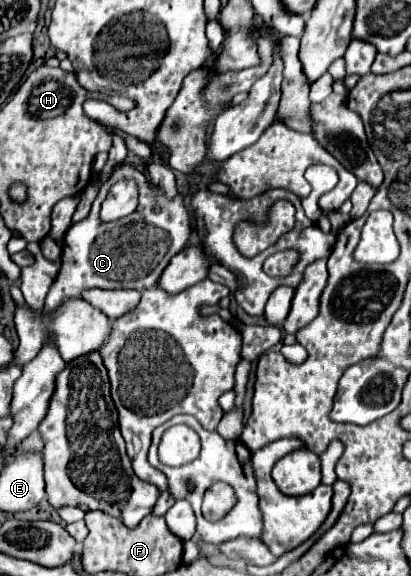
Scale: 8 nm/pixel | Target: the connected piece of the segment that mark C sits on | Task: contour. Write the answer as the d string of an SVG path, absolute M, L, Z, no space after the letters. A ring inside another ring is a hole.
M119 165L107 183L99 189L91 213L83 221L73 223L65 233L61 271L47 293L45 311L53 311L67 297L81 297L83 289L151 289L171 257L183 249L191 233L191 215L185 209L181 195L177 195L173 201L165 199L161 191L151 189L143 173L139 173L131 165ZM121 179L136 181L139 192L137 209L115 223L101 223L99 209L109 193L107 183L119 183ZM155 203L161 205L161 213L151 211Z

